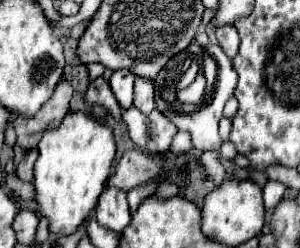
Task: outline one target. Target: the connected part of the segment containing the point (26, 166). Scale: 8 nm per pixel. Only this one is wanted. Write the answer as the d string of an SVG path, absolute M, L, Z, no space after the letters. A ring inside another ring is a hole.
M36 149L26 151L26 155L24 155L24 159L20 161L18 171L16 171L16 175L18 175L22 181L32 181L32 179L34 179L34 163L36 163L36 159L38 159L38 151L36 151Z

